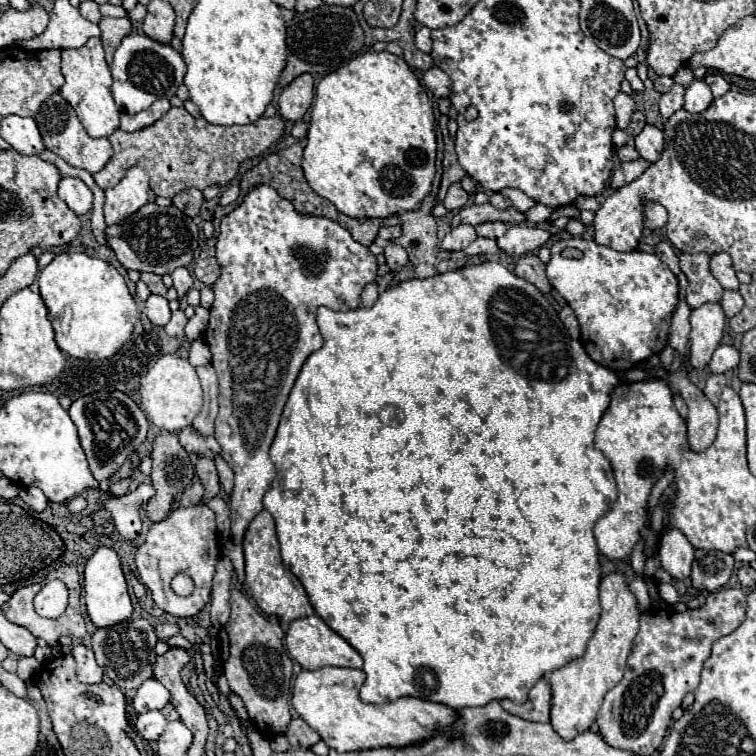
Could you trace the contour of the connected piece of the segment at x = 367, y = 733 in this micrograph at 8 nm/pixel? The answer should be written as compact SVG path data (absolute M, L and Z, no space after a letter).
M324 666L318 670L302 670L296 676L294 692L292 692L292 706L298 716L320 734L320 738L334 748L336 752L354 752L354 750L368 750L368 748L382 748L382 746L410 746L422 742L436 734L436 728L444 728L448 734L450 724L454 722L456 714L452 708L420 698L398 698L388 704L364 704L358 698L358 690L364 684L364 672L356 668L340 668L340 666Z

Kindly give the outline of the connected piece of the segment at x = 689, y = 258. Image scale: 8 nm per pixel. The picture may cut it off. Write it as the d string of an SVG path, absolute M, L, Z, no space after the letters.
M680 254L680 268L688 278L686 302L690 308L698 308L706 302L720 302L724 288L710 272L708 254Z

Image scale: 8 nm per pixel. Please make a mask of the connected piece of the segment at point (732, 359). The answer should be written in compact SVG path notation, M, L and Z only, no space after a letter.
M720 344L714 354L712 354L712 360L710 360L710 370L712 374L722 374L722 372L728 372L732 368L738 366L738 360L740 360L740 352L734 348L734 346L726 346L726 344Z

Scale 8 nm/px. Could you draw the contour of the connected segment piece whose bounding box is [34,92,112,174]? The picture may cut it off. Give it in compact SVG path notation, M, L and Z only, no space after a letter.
M58 92L52 94L40 106L40 110L36 112L34 120L38 124L38 130L40 130L42 138L44 138L46 148L50 152L54 152L56 156L64 158L74 168L82 168L82 170L88 170L90 174L96 174L98 170L102 170L106 166L106 162L112 156L112 144L108 142L108 138L92 138L92 136L88 136L88 132L84 130L76 110Z

